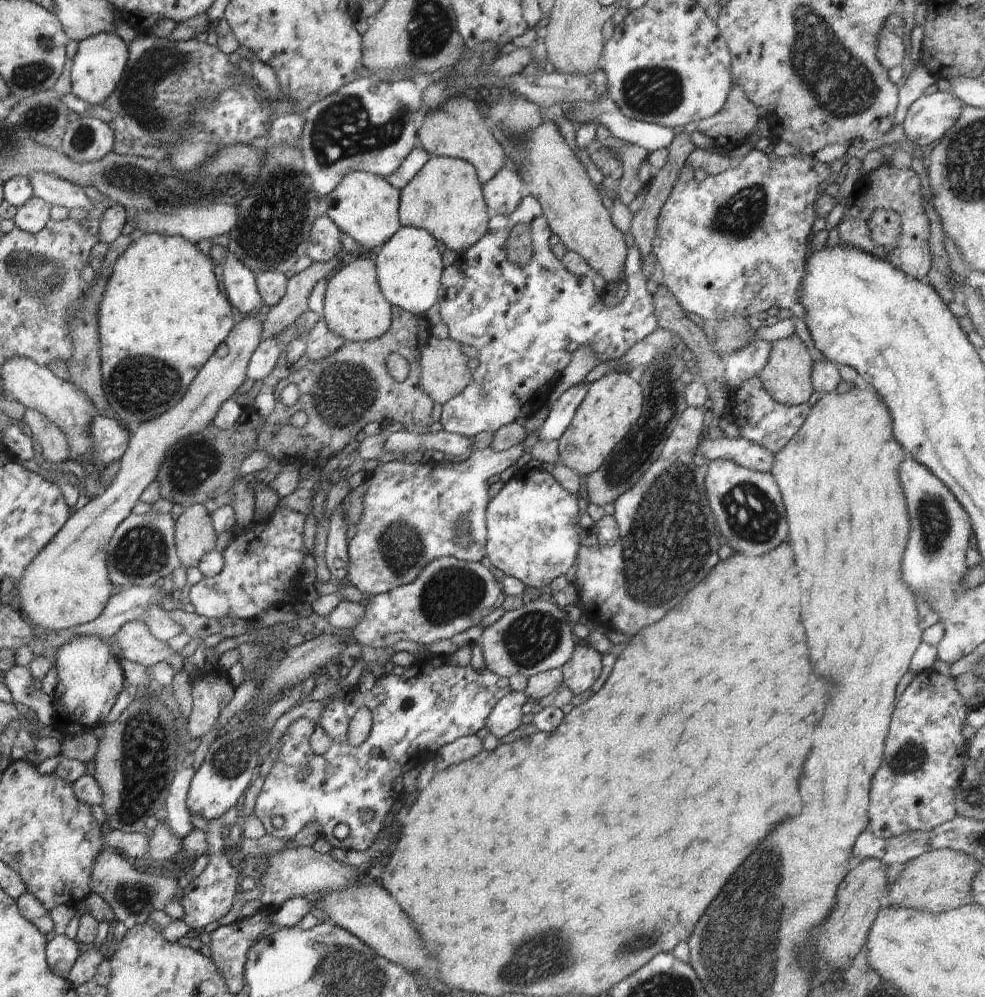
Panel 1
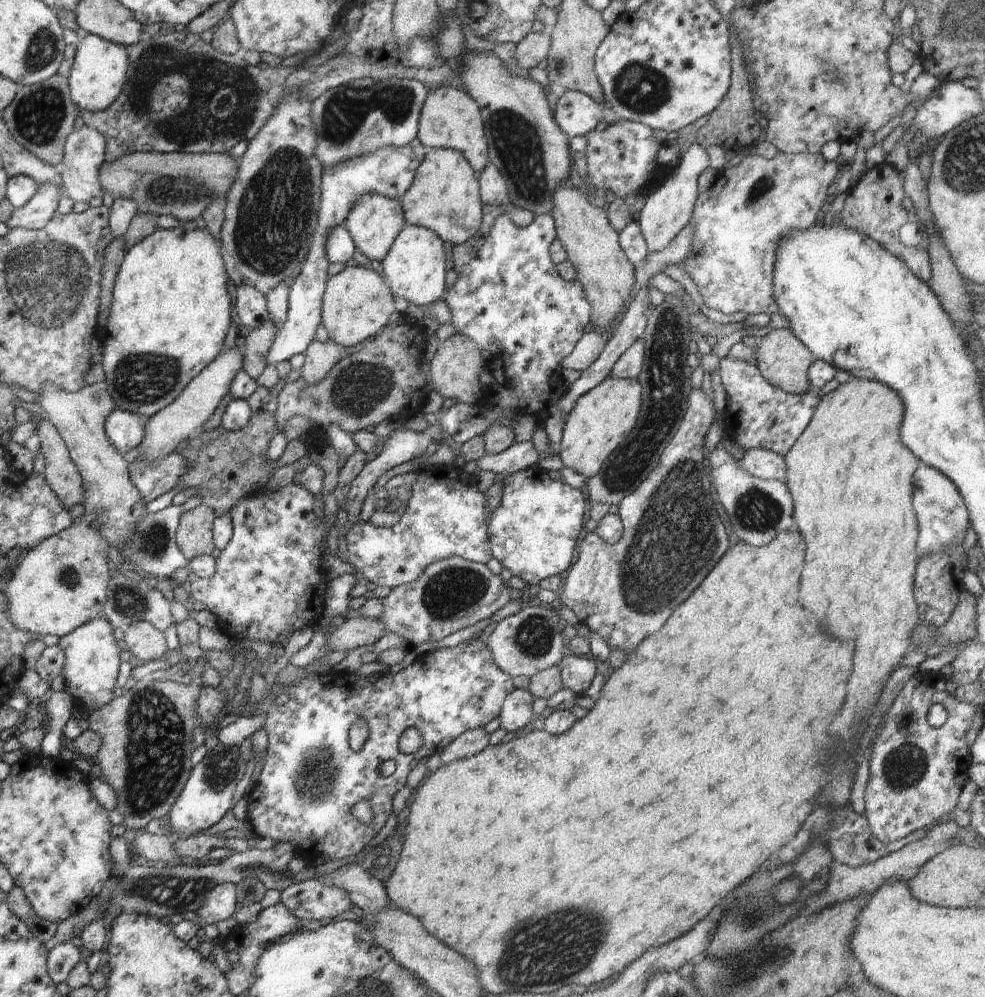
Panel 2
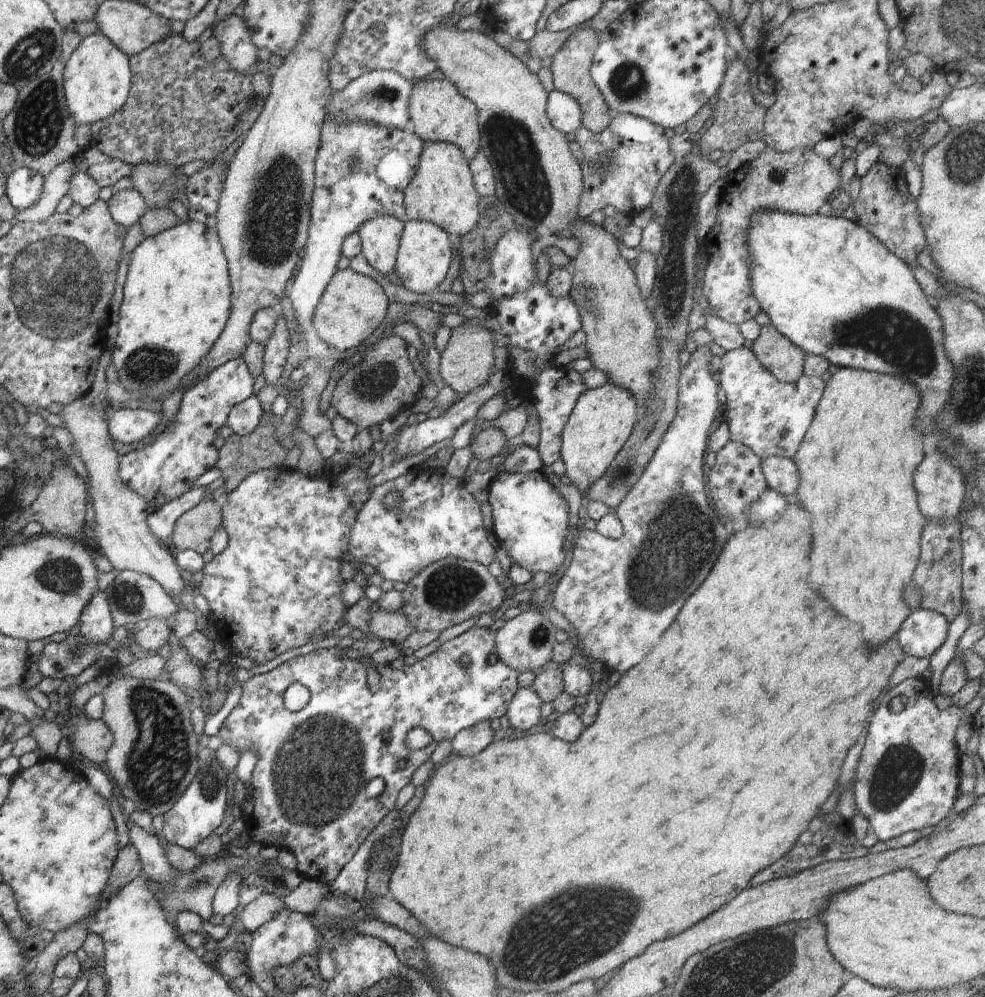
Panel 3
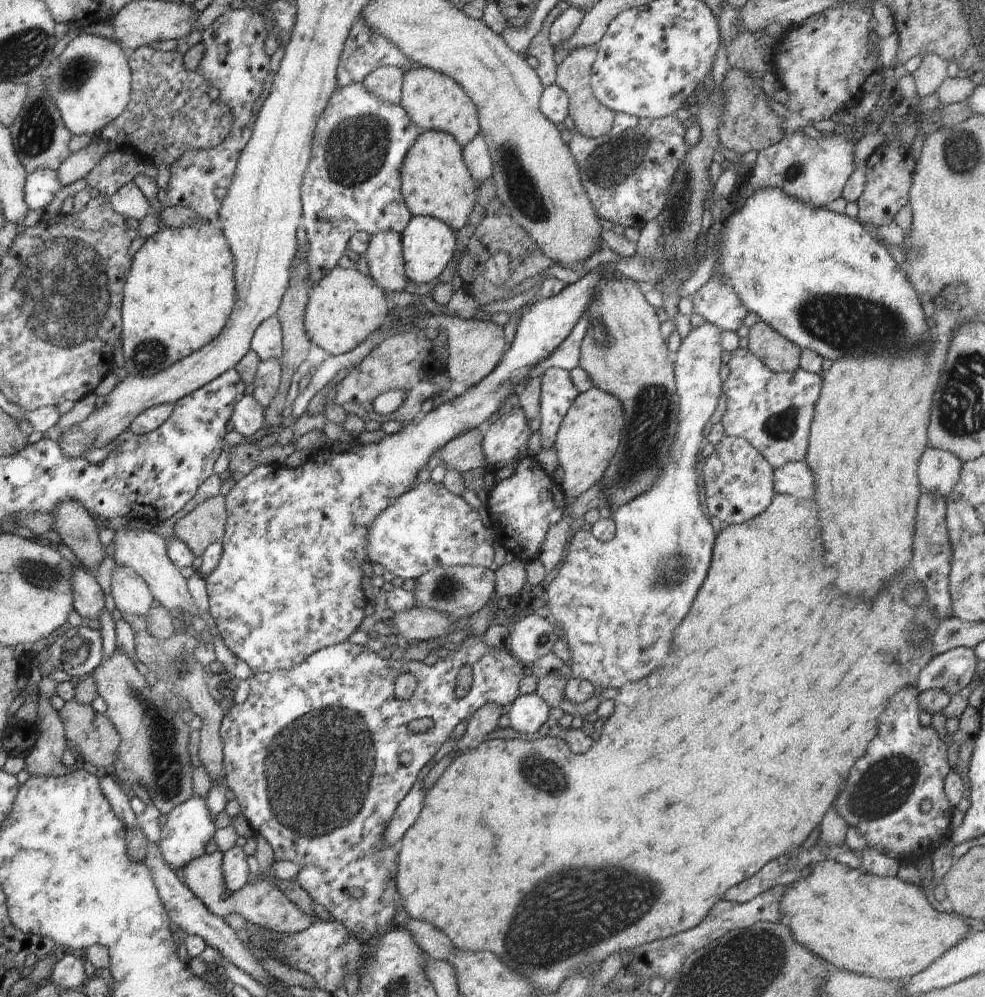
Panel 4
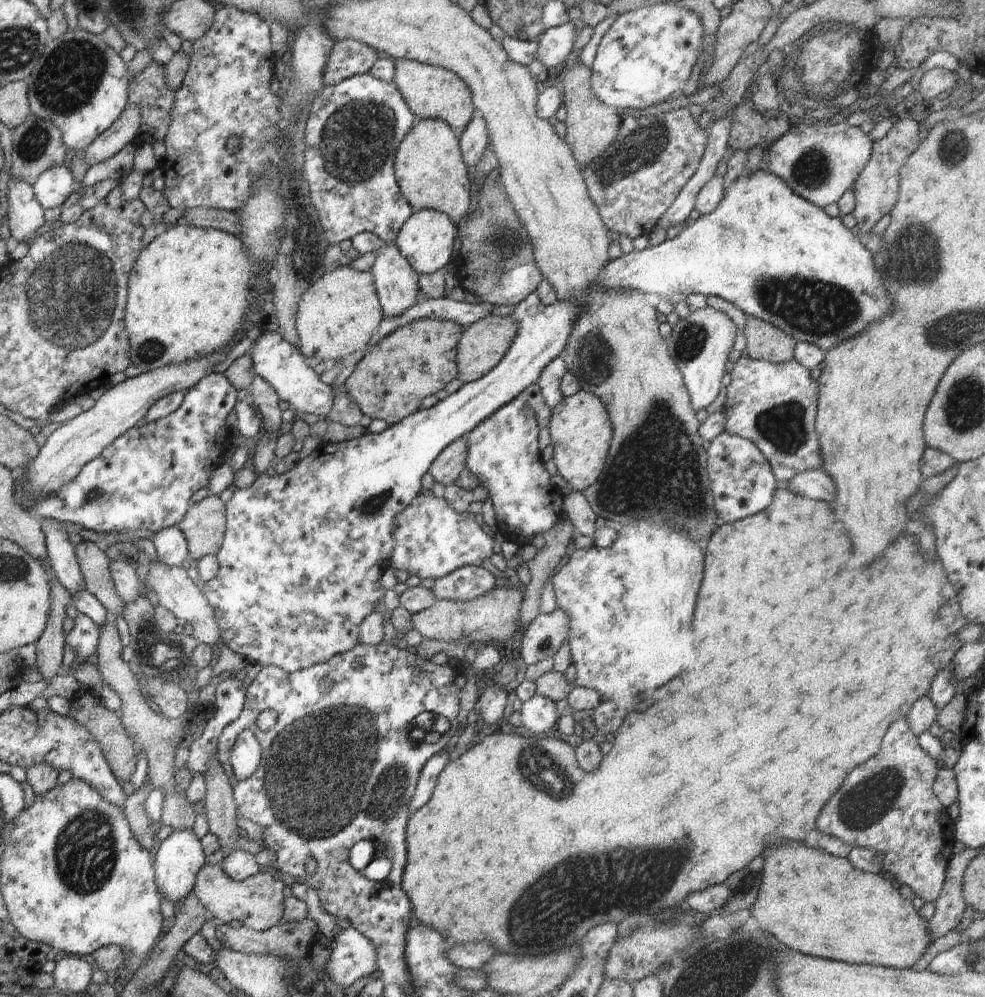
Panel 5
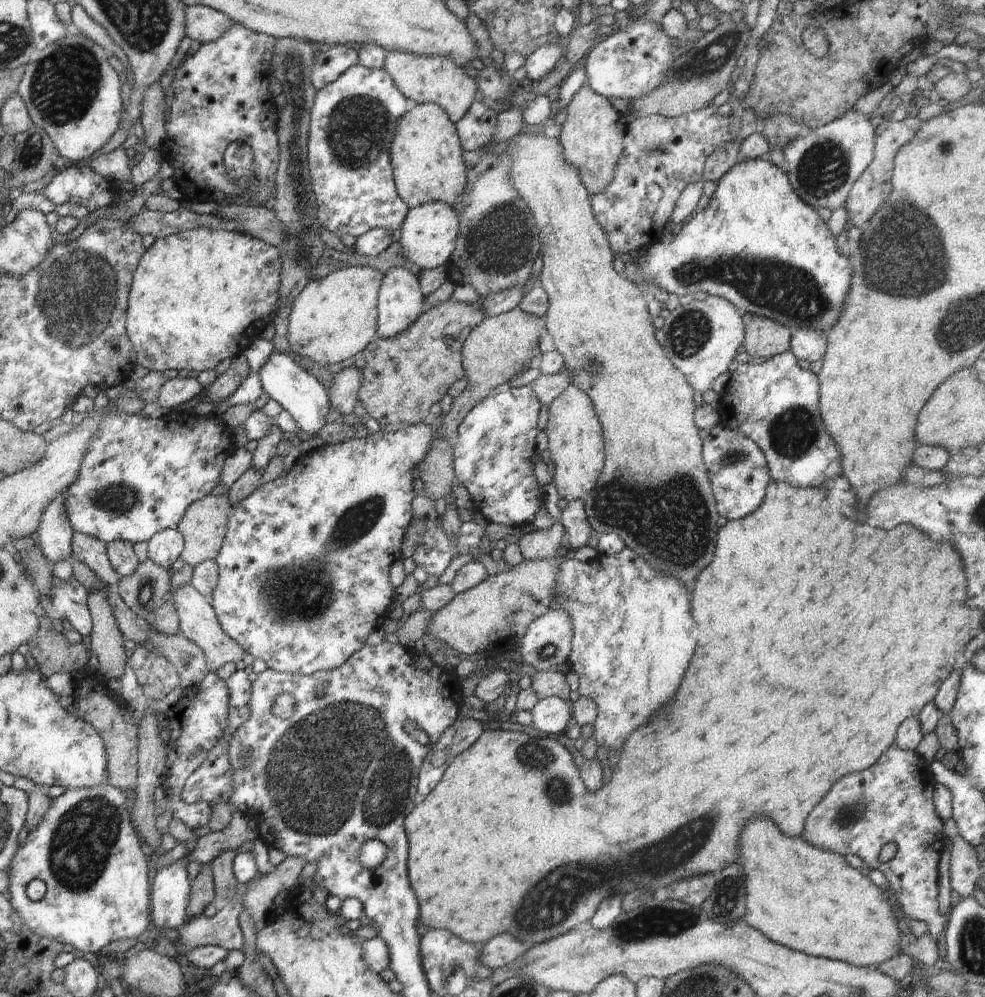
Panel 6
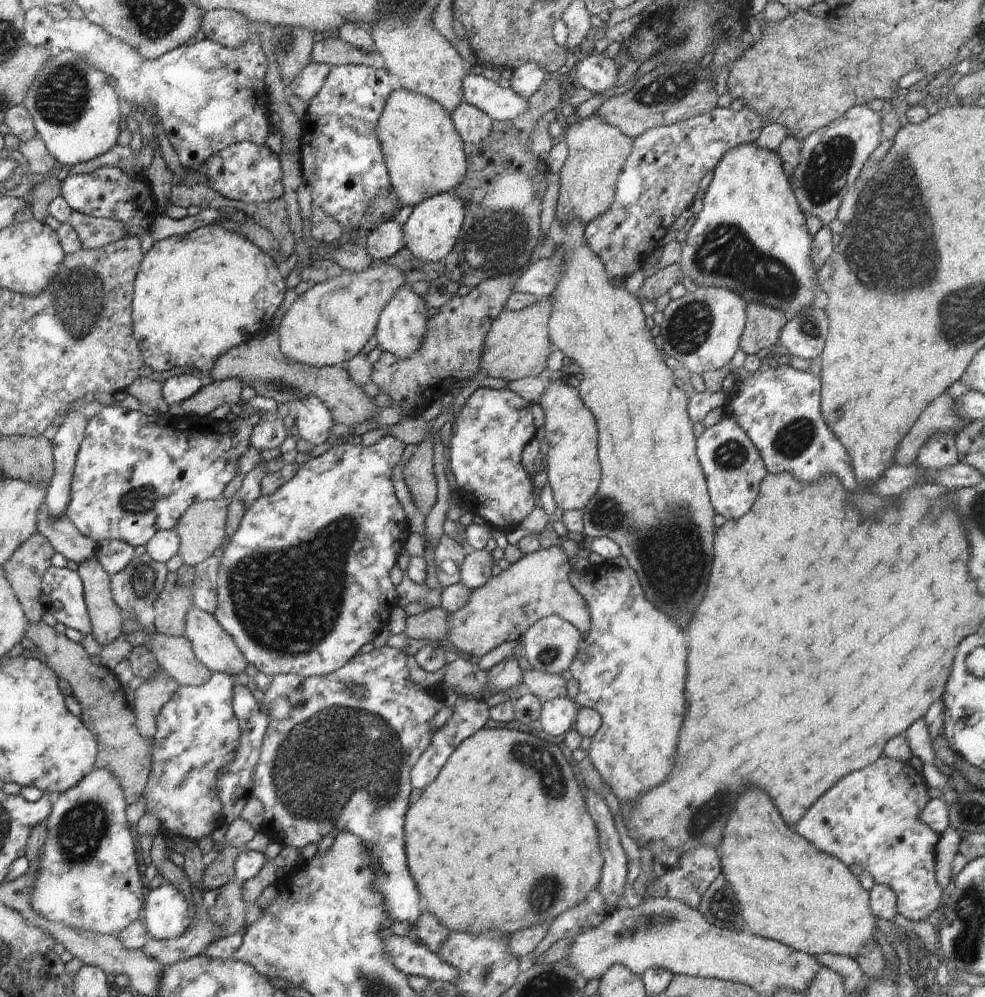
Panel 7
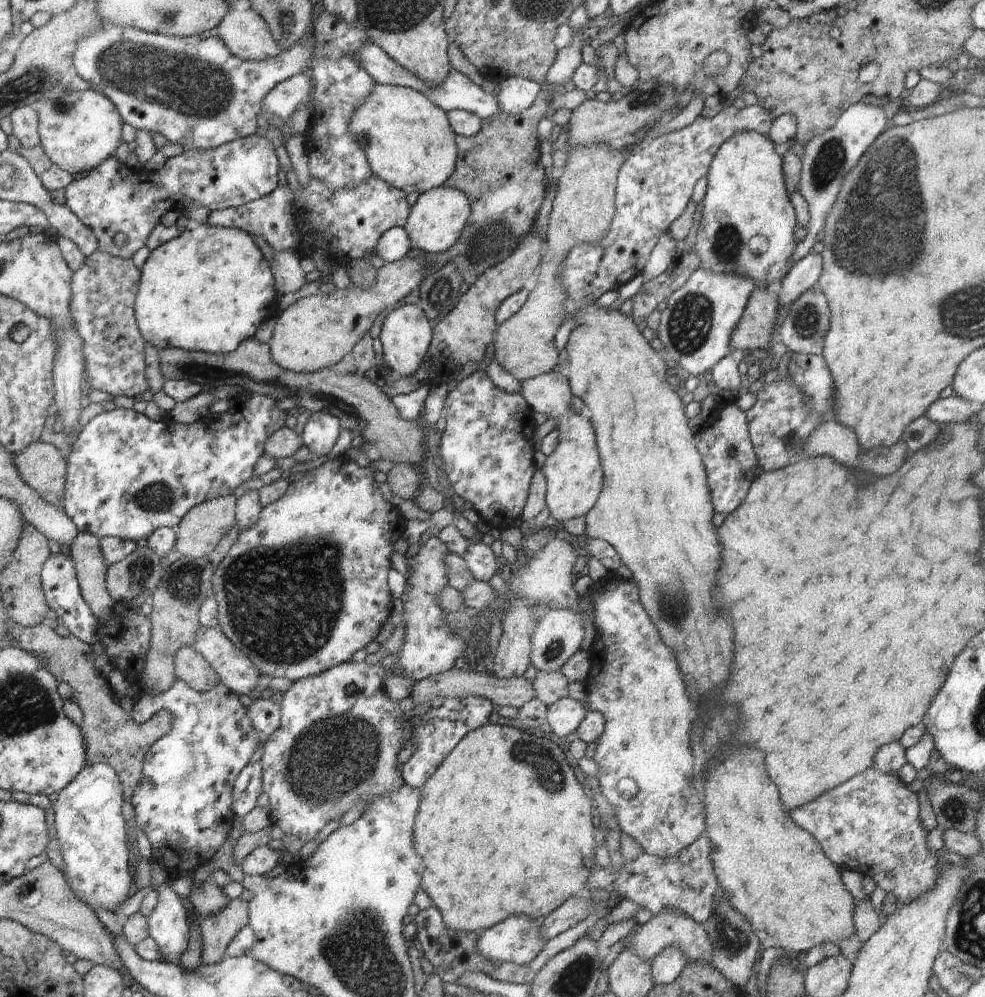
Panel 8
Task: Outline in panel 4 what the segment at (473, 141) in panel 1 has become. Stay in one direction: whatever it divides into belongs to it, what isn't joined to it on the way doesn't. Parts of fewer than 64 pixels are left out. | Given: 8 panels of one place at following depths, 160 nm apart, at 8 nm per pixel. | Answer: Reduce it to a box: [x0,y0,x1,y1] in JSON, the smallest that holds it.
[399,66,480,148]

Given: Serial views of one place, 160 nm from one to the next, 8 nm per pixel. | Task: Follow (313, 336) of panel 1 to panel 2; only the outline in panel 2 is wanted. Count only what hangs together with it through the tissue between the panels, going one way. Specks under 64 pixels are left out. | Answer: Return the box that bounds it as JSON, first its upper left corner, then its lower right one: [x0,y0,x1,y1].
[297,340,347,385]

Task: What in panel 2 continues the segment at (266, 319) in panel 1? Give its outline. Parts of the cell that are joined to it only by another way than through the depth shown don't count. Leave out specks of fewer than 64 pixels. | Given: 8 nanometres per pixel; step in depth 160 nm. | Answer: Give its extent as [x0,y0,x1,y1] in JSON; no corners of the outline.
[243,320,276,381]

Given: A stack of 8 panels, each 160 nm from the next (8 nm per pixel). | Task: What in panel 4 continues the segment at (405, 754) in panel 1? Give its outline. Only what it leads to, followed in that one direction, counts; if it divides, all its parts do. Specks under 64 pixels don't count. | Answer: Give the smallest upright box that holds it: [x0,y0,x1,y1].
[219,636,526,945]

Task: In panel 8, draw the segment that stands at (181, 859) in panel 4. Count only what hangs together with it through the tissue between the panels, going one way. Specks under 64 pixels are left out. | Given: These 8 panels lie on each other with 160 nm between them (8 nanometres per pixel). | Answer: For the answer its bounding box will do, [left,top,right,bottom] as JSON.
[147,884,190,965]

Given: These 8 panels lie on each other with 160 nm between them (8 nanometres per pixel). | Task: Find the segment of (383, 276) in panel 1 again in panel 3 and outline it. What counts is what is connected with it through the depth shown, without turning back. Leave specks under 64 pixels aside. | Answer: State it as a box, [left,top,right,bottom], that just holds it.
[394,220,456,297]

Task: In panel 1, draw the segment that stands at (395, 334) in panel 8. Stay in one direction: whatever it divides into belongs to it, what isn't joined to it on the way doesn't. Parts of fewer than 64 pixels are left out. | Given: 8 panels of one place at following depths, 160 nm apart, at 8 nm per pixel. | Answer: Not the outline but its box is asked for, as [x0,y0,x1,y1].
[324,171,401,253]

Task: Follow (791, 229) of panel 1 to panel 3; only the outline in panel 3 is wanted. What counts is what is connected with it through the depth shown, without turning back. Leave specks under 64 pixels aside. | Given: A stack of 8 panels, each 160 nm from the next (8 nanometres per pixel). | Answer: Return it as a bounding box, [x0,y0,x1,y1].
[703,147,840,327]

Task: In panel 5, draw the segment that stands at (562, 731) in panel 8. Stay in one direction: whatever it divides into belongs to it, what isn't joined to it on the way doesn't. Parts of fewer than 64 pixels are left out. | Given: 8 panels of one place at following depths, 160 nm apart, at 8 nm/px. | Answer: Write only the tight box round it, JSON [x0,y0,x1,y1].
[519,694,562,734]

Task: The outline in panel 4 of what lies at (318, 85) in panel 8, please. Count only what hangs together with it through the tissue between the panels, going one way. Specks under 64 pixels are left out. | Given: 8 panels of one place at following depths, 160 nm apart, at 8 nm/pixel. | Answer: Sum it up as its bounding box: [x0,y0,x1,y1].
[301,83,423,289]

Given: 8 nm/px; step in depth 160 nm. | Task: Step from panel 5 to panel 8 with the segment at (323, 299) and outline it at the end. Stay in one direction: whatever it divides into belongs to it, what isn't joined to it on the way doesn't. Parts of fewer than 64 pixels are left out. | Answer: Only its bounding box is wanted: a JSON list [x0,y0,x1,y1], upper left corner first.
[269,257,425,373]

